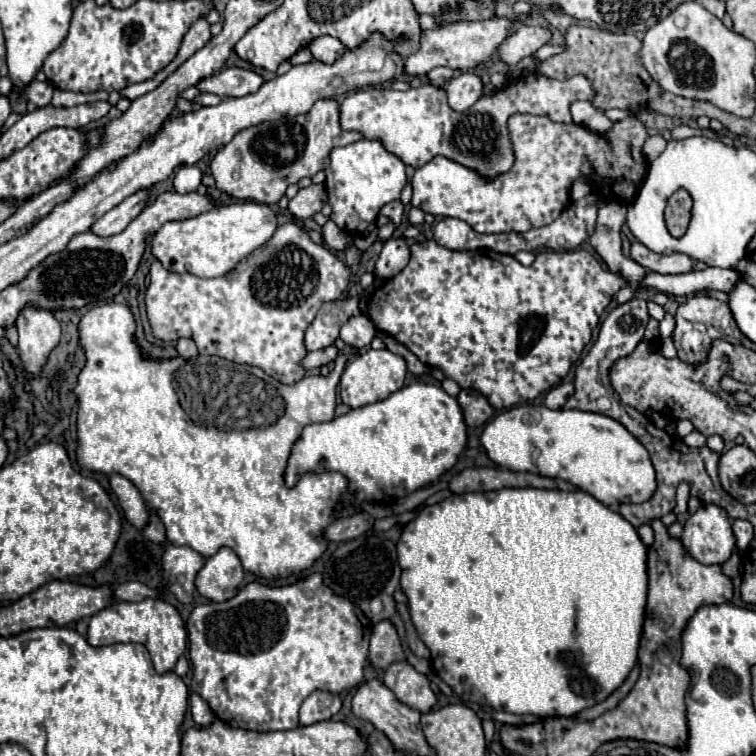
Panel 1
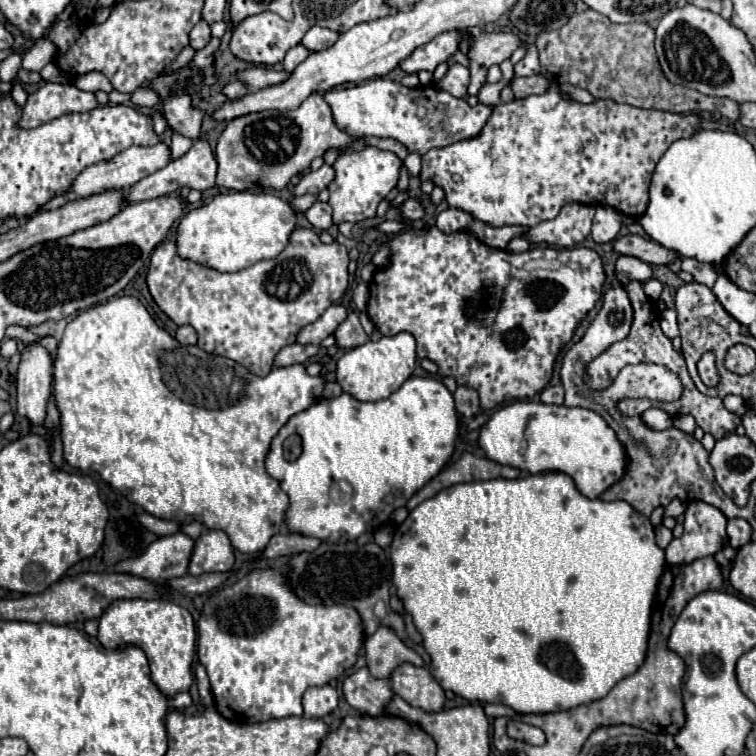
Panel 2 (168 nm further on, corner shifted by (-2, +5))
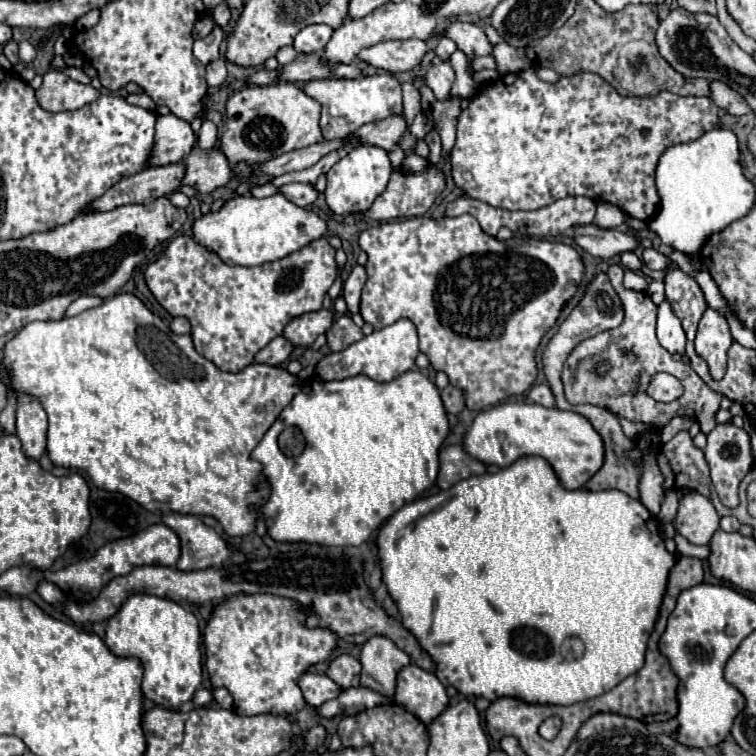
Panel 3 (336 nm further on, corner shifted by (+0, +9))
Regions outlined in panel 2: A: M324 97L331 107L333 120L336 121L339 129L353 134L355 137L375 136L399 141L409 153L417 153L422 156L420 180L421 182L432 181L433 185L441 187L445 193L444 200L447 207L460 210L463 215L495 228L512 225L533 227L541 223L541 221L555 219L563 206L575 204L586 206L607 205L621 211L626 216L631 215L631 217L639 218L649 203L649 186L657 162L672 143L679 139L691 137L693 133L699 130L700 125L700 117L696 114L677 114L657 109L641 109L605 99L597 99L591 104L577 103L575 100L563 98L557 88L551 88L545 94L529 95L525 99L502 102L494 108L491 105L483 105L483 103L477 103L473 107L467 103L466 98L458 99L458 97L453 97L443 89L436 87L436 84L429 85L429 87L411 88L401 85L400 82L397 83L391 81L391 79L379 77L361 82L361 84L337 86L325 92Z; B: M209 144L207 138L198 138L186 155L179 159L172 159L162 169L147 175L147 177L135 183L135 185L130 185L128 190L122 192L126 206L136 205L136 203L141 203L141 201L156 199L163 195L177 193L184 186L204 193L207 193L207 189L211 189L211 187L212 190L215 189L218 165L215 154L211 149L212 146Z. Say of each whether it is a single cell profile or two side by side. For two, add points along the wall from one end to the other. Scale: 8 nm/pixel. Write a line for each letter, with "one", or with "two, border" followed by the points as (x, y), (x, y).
A: two, border (494, 108), (478, 136), (473, 139), (459, 140), (447, 146), (433, 147), (421, 155)
B: one

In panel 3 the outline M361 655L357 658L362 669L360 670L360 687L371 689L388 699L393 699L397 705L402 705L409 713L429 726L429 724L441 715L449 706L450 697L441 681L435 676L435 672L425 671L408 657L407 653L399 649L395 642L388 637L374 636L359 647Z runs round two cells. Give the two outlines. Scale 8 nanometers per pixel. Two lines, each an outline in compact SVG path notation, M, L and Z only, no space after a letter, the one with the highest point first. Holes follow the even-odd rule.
M383 636L371 637L358 651L361 651L357 658L362 667L360 687L393 699L399 671L407 667L412 659L395 642Z
M411 662L399 671L393 702L402 705L409 713L418 717L424 725L429 726L449 706L450 697L448 697L445 687L435 676L435 672L425 671Z

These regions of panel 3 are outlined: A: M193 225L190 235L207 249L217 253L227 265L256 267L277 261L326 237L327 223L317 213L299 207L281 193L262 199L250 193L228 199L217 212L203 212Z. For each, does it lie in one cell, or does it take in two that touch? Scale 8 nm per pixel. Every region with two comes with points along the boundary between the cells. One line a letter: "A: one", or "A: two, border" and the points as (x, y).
A: one

